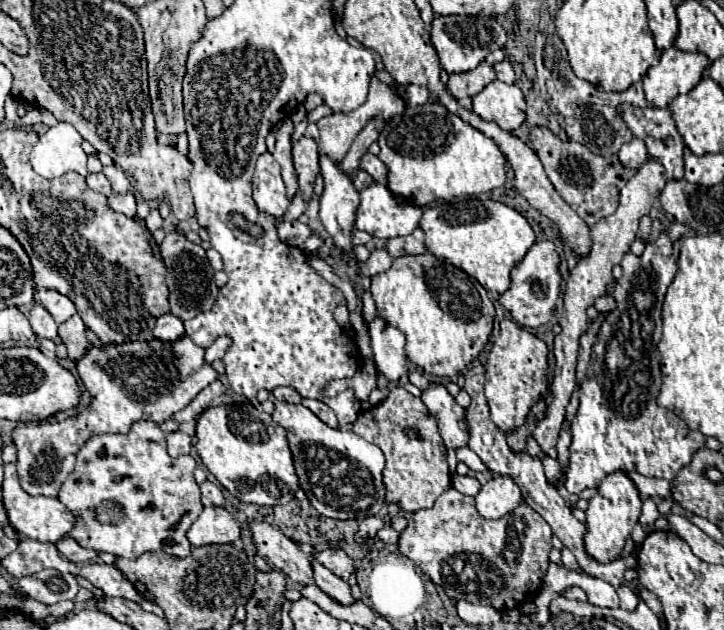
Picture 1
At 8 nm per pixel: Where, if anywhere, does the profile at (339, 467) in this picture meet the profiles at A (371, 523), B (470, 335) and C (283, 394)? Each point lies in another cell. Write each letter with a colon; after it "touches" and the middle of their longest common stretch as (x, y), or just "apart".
A: touches (366, 517)
B: apart
C: touches (285, 401)

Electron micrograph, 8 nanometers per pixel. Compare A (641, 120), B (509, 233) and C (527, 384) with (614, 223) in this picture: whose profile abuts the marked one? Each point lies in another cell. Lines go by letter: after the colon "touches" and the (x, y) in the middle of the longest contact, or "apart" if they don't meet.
A: touches (661, 165)
B: apart
C: touches (548, 390)

